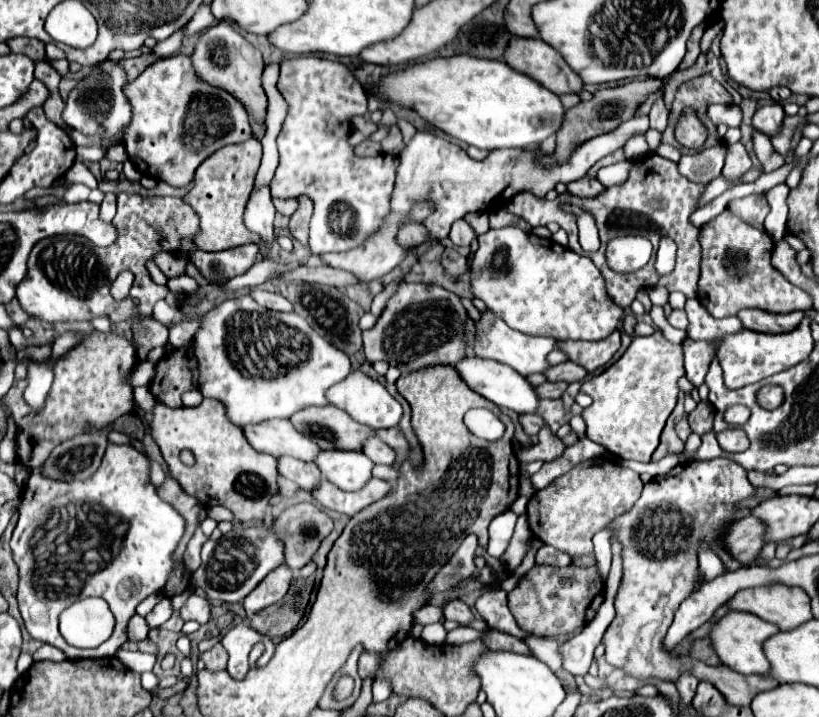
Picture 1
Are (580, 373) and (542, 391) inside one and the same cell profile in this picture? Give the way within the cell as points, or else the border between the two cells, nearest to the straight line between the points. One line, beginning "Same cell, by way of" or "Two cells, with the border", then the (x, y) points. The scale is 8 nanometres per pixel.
Two cells, with the border (548, 381), (563, 381), (570, 384)

